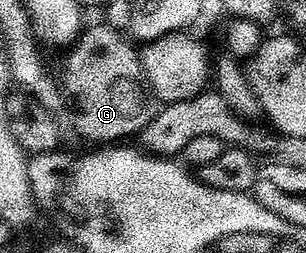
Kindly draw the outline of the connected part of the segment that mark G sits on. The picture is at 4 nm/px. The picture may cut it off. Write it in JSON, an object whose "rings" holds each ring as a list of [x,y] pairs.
{"rings":[[[108,23],[100,24],[94,29],[86,28],[72,46],[73,54],[65,65],[65,89],[77,104],[73,125],[87,140],[97,141],[93,143],[121,143],[132,133],[133,136],[140,134],[147,124],[146,90],[128,77],[128,73],[138,72],[138,50],[133,50],[134,46],[128,40],[125,42],[121,38],[124,36]]]}

